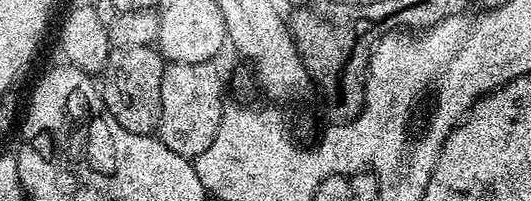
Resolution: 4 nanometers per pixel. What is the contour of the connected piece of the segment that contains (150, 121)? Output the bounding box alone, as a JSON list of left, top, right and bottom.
[98,45,166,135]

